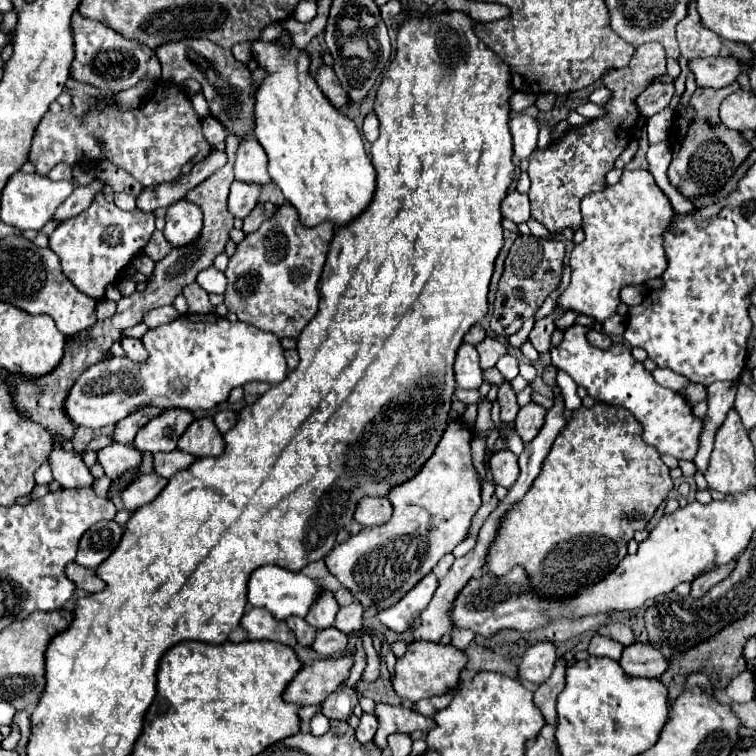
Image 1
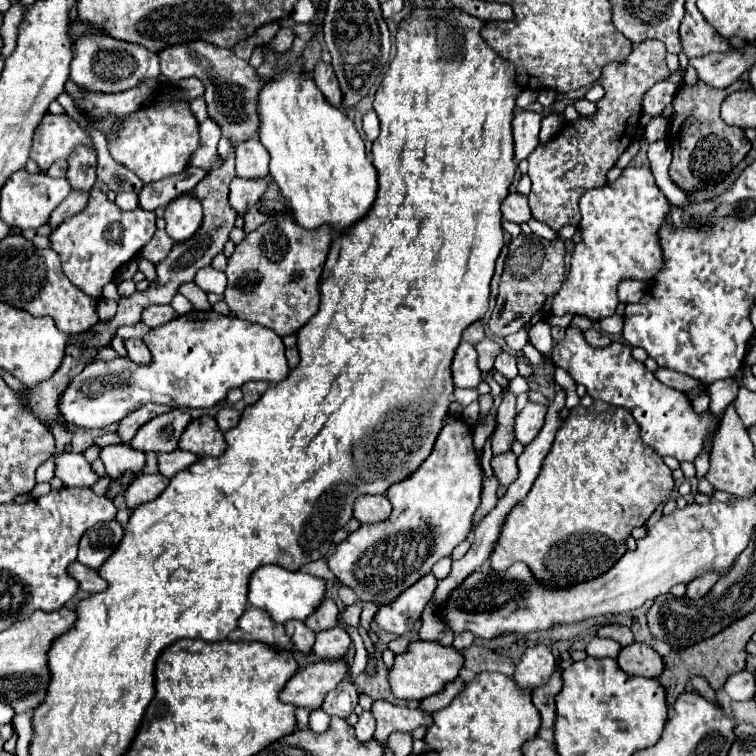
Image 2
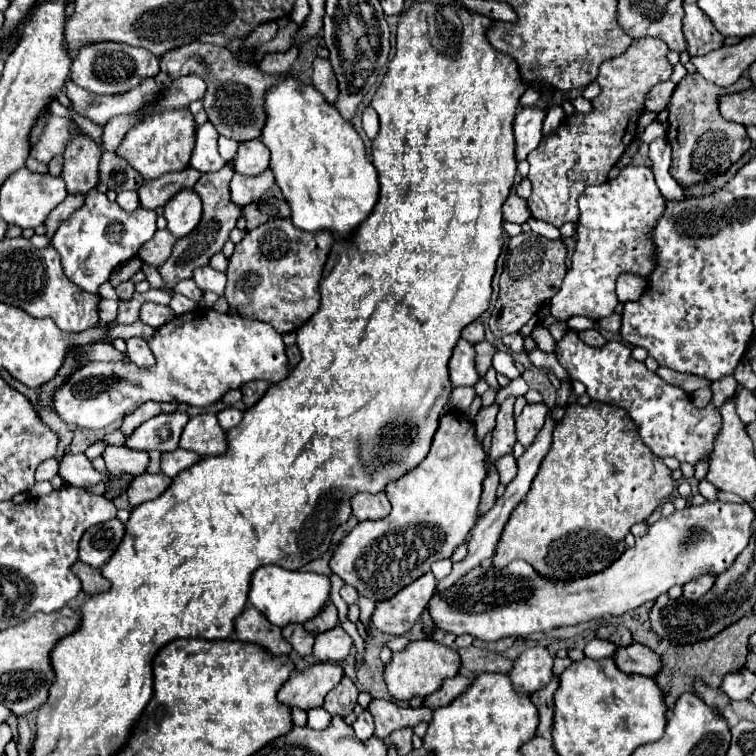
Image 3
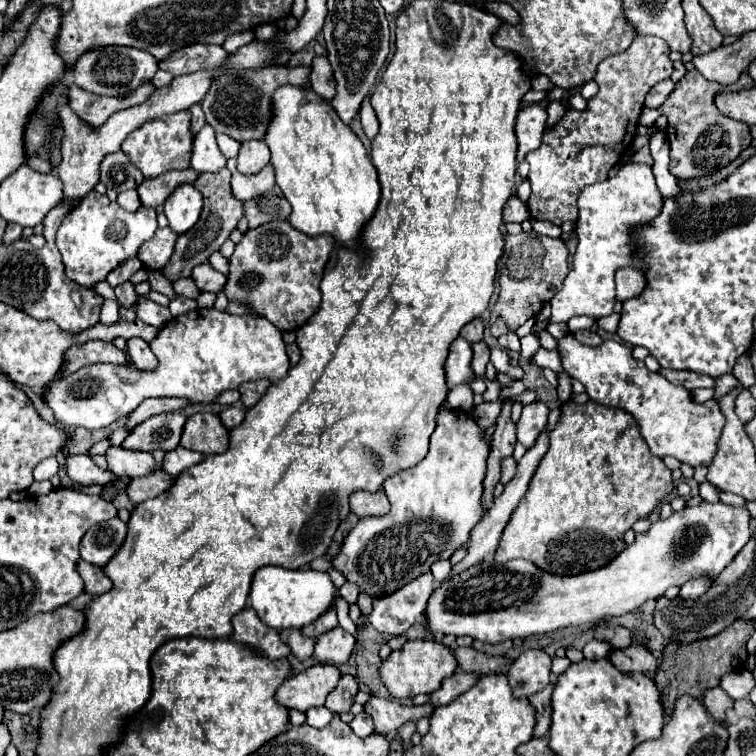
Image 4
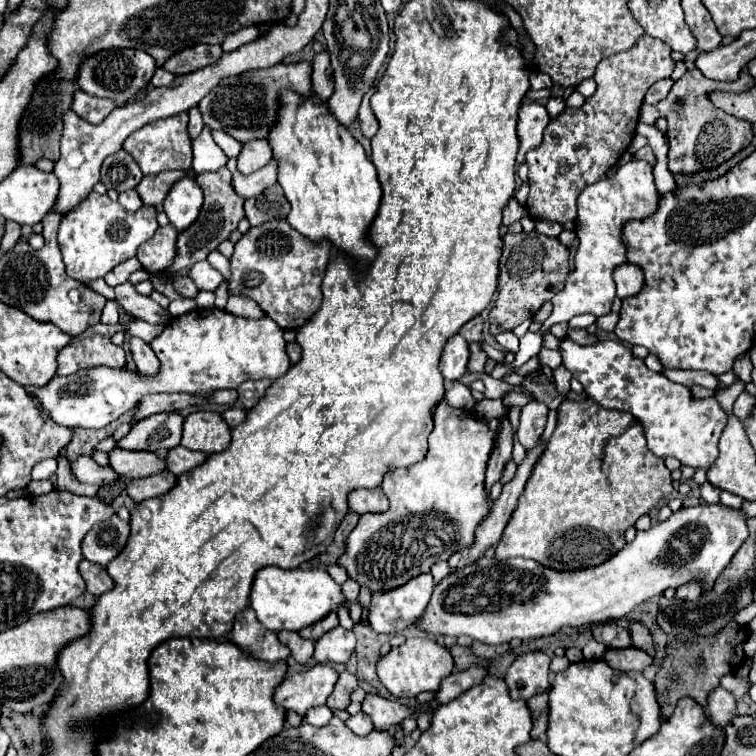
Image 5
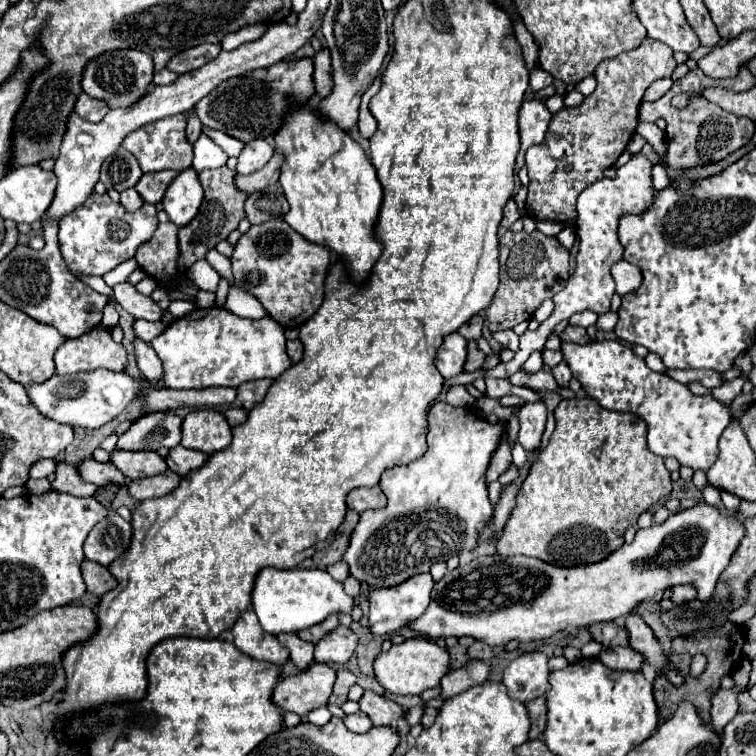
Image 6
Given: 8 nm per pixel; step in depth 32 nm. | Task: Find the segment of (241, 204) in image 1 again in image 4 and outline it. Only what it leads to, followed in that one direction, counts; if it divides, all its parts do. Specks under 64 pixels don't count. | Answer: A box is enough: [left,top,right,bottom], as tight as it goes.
[226,158,276,202]

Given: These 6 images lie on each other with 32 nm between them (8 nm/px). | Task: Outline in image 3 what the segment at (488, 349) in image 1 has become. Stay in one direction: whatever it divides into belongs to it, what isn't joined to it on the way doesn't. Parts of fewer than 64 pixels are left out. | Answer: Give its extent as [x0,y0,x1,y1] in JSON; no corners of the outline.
[474,340,496,376]

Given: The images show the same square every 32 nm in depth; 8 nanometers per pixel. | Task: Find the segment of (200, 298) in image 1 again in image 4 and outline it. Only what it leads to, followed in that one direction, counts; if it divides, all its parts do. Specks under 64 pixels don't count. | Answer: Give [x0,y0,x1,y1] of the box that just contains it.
[174,278,200,298]

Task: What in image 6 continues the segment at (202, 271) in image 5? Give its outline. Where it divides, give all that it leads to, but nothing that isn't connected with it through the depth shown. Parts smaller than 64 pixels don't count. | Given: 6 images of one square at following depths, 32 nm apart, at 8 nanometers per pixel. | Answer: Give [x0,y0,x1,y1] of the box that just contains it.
[188,260,220,292]

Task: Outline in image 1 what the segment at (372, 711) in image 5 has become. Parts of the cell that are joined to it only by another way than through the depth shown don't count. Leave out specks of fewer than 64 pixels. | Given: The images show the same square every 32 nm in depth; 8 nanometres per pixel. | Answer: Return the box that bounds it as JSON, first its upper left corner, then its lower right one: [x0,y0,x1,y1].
[374,704,434,750]

